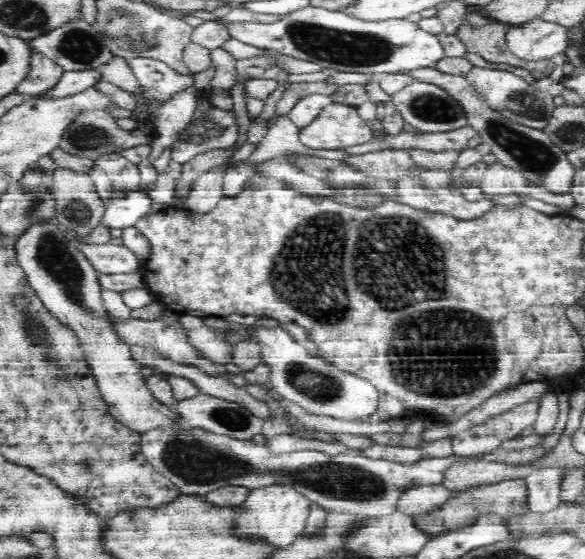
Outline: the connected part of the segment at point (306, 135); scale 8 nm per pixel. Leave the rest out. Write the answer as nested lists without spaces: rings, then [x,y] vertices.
[[[330,103],[316,120],[300,130],[300,142],[310,148],[334,149],[334,147],[386,142],[387,133],[377,127],[378,122],[361,119],[356,107]]]

